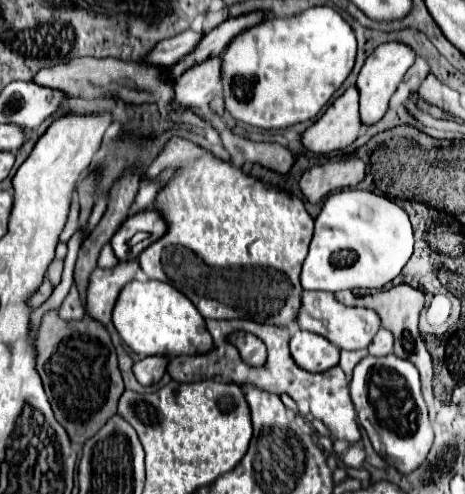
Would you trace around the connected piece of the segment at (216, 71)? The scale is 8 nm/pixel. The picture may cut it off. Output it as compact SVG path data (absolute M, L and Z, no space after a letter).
M208 57L202 63L192 65L176 79L174 109L200 107L204 109L212 97L222 93L220 85L220 57Z

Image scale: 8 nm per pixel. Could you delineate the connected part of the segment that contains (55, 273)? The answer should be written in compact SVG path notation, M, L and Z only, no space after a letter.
M54 259L52 263L50 263L50 267L48 267L48 281L56 287L58 283L60 283L60 275L62 275L62 265L64 265L64 261L62 259Z

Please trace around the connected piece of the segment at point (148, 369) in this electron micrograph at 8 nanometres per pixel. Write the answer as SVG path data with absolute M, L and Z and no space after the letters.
M144 357L134 365L134 375L142 385L154 385L166 373L170 357Z

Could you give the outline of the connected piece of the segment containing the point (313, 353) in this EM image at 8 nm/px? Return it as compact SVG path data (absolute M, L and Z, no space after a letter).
M298 331L290 339L290 355L296 361L298 367L306 371L326 371L334 365L338 365L340 351L336 345L332 345L328 339L308 333L308 331Z

